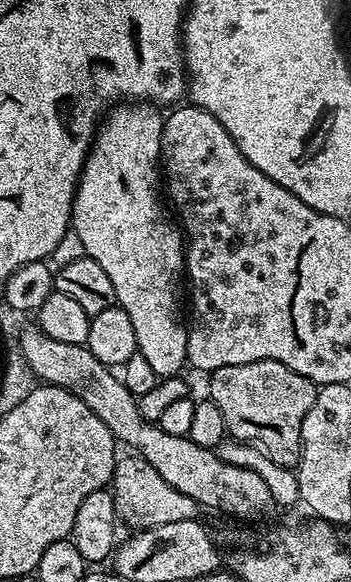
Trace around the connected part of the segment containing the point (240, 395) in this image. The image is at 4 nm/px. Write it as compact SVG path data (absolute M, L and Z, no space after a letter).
M275 361L236 363L213 370L209 377L208 397L216 403L216 407L220 407L227 434L254 445L268 455L272 463L294 469L302 454L304 415L308 415L308 407L316 403L319 386L304 379L304 375L296 375L292 367L284 367L284 363Z

